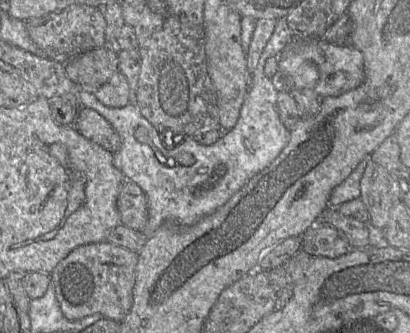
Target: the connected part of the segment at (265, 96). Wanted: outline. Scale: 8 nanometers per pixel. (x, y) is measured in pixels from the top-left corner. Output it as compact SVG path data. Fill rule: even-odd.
M285 18L276 21L275 29L250 78L237 123L228 132L223 132L212 145L199 144L193 137L163 137L141 114L135 102L122 108L113 108L102 104L90 90L80 89L77 92L80 106L99 113L121 138L121 147L113 154L113 165L146 195L148 218L142 232L146 238L165 222L190 226L213 213L253 176L268 167L288 144L290 130L281 122L277 110L280 86L266 76L264 66L269 57L280 55L293 34Z

